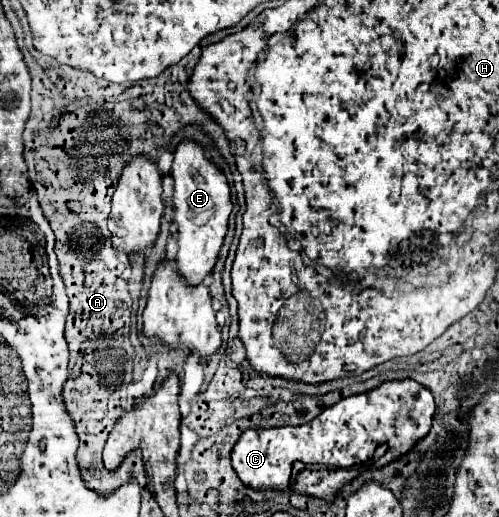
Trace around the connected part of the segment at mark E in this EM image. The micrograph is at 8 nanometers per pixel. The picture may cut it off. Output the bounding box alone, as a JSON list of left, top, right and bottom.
[174,140,232,286]

